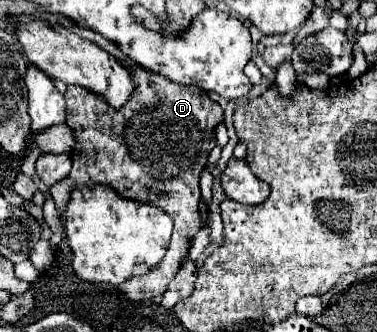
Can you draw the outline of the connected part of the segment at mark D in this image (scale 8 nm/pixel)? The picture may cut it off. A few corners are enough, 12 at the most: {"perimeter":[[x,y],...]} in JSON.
{"perimeter":[[141,68],[121,110],[65,92],[77,146],[51,186],[107,184],[169,212],[169,250],[117,286],[163,296],[201,230],[223,108]]}

